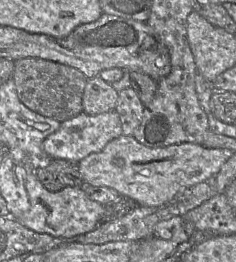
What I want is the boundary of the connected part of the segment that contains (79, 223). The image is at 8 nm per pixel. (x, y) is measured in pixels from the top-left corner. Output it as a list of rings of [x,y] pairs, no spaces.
[[[27,156],[23,162],[25,187],[29,196],[30,209],[18,220],[23,226],[38,233],[54,237],[70,238],[94,230],[101,222],[105,206],[92,200],[85,188],[65,186],[57,192],[50,192],[36,175],[38,164]]]

